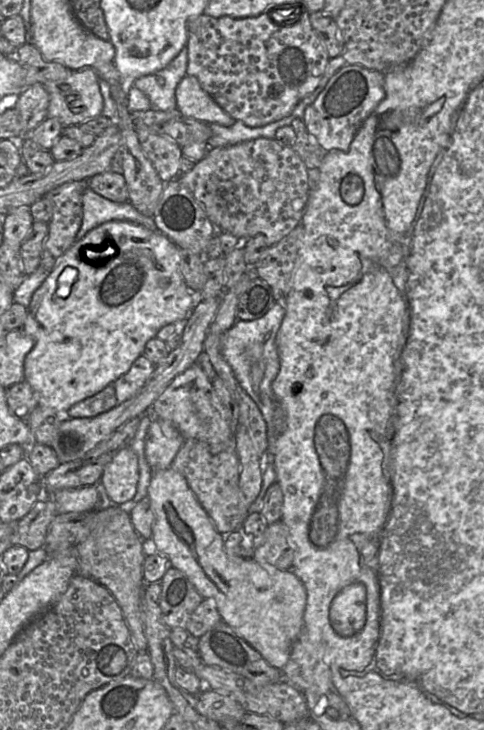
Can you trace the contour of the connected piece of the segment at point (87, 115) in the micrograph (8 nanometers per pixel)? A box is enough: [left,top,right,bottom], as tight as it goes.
[43,68,103,126]

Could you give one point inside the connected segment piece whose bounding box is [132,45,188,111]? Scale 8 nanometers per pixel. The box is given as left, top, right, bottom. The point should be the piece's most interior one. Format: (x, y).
(159, 87)

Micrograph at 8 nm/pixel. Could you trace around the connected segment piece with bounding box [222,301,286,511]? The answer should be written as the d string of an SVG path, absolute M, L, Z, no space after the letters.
M276 301L272 308L262 317L251 320L237 320L235 324L222 335L222 353L231 367L234 376L243 390L258 406L266 424L268 435L268 453L263 456L262 484L260 492L252 504L251 510L260 511L267 489L276 482L276 472L272 462L274 442L277 436L285 429L286 413L275 397L272 383L279 368L279 356L276 346L276 336L286 313L283 302Z

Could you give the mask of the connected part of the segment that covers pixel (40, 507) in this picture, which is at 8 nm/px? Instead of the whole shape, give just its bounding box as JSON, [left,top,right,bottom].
[12,499,58,551]

